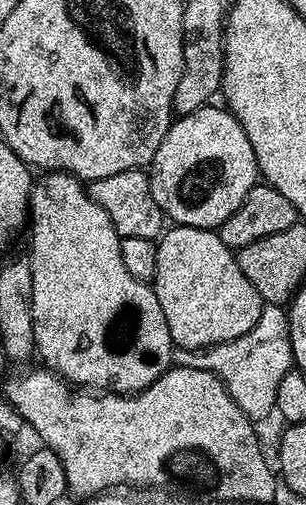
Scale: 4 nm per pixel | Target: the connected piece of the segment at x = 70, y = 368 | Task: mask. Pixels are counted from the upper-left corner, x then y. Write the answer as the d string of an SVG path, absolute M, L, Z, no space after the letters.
M46 172L42 179L33 183L30 191L30 208L28 211L30 238L30 267L32 268L32 296L30 307L32 308L32 320L34 321L34 345L37 357L43 358L45 365L53 370L60 378L78 388L89 388L94 392L109 392L112 394L138 394L144 388L148 388L160 375L171 369L172 352L175 348L172 336L168 332L168 320L164 320L164 312L160 308L160 300L156 300L156 292L153 285L148 282L136 280L128 268L124 268L124 259L120 256L119 238L108 212L90 194L84 185L83 179L76 178L65 172Z

